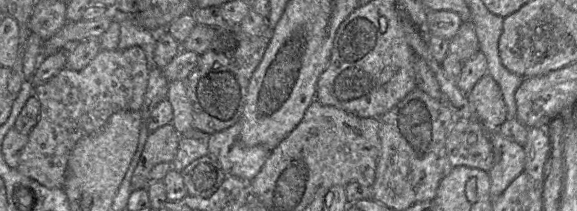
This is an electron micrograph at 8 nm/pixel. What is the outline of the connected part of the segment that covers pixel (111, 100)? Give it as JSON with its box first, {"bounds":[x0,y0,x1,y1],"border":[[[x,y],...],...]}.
{"bounds":[16,46,149,188],"border":[[[140,46],[120,50],[103,50],[81,70],[62,68],[46,82],[35,86],[34,95],[40,102],[37,124],[28,133],[25,145],[16,168],[22,175],[37,181],[47,188],[63,188],[69,156],[76,143],[85,136],[99,130],[110,116],[118,111],[140,111],[147,89],[149,70],[144,50]]]}

